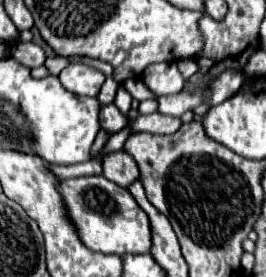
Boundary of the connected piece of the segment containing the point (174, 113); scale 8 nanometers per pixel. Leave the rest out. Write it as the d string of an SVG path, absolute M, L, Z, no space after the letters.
M181 91L179 95L167 95L167 97L159 97L157 99L159 107L157 113L163 115L171 115L171 117L181 117L185 111L201 105L203 101L199 101L199 97L191 97L187 91Z

